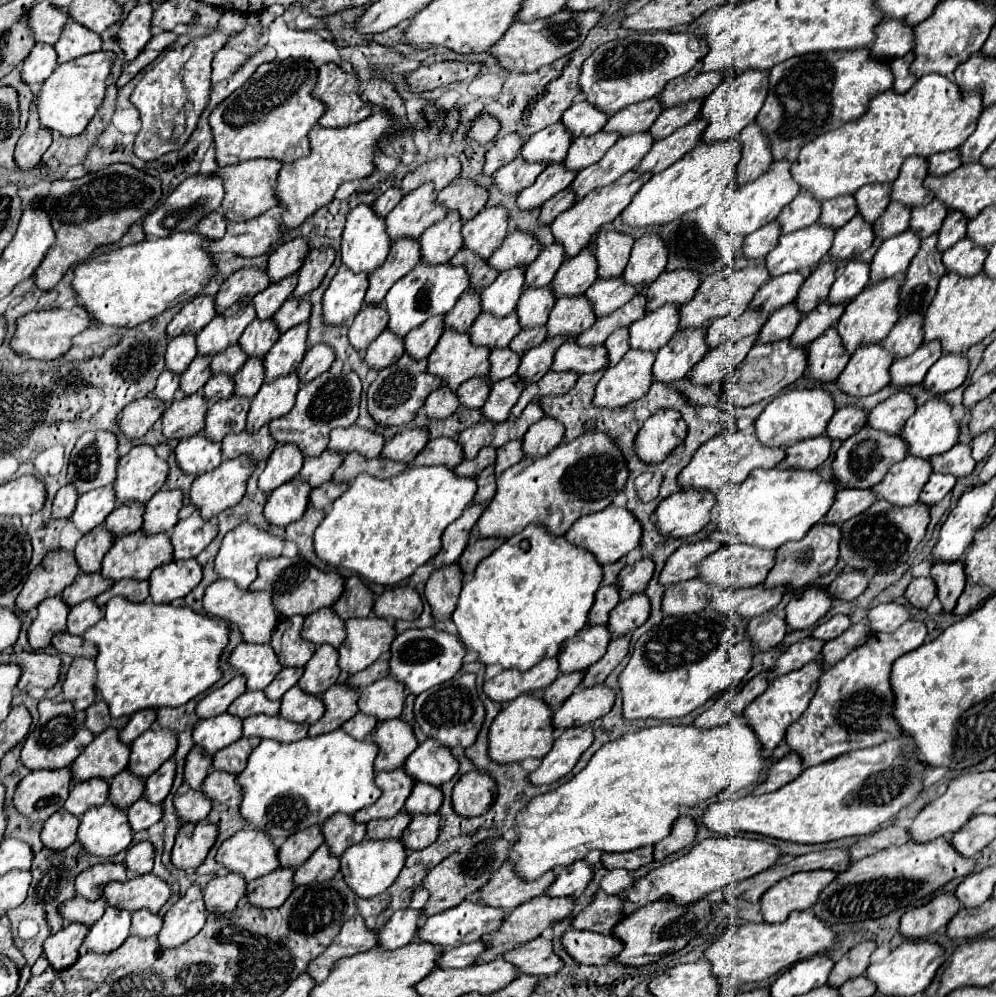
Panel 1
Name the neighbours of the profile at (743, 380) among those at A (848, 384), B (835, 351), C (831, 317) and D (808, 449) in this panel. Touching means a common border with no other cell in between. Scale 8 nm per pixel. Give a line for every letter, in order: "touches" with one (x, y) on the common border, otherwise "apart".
A: apart
B: touches (806, 360)
C: touches (796, 345)
D: apart

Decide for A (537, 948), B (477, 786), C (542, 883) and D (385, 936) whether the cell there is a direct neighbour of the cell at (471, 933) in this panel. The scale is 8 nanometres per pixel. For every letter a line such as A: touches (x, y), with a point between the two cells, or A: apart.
A: apart
B: apart
C: touches (489, 905)
D: touches (418, 928)

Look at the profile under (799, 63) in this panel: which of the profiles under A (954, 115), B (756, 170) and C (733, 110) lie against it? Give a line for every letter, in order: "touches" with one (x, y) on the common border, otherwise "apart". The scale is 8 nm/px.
A: touches (841, 125)
B: touches (768, 138)
C: touches (765, 97)

